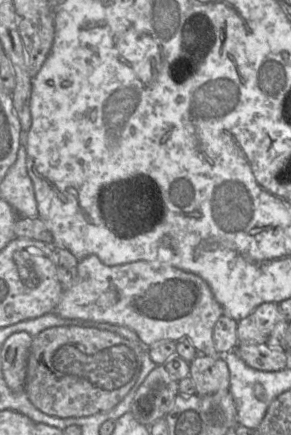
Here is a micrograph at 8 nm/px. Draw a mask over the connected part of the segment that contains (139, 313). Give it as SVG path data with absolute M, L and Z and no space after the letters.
M96 255L85 256L79 260L77 266L77 276L74 279L74 282L69 287L65 287L61 301L54 312L63 318L110 323L113 325L127 327L133 330L139 336L139 338L141 339L140 344L144 347L149 347L161 340L178 341L180 339L189 339L192 345L197 350L197 354L204 354L211 357L218 357L221 355L215 348L215 344L213 341L213 329L217 320L224 314L222 306L215 299L210 286L202 277L195 273L185 271L174 266L153 265L146 261L135 261L132 263L109 266L103 263Z

